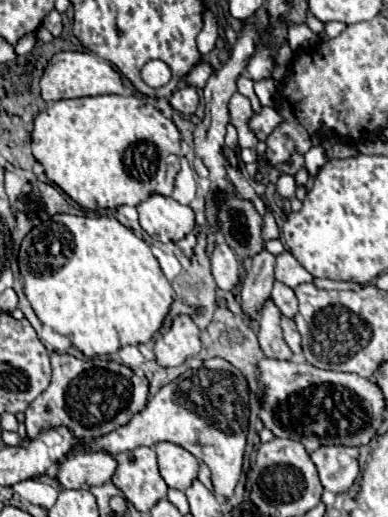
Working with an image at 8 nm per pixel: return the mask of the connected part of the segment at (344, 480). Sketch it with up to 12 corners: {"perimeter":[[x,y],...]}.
{"perimeter":[[359,450],[309,454],[325,490],[343,494],[359,474]]}

